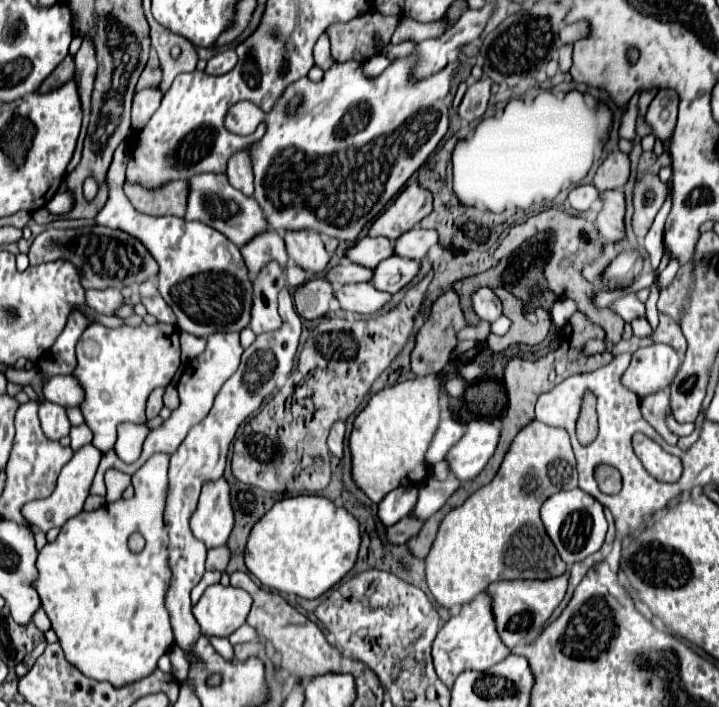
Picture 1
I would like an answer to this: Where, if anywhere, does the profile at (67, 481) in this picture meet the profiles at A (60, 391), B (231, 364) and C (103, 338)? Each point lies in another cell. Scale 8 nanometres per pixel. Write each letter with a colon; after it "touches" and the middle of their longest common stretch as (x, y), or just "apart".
A: apart
B: touches (95, 473)
C: touches (96, 447)

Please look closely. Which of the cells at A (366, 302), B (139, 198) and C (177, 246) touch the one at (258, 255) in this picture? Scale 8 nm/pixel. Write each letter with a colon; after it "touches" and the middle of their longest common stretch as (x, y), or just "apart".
A: apart
B: apart
C: touches (245, 263)

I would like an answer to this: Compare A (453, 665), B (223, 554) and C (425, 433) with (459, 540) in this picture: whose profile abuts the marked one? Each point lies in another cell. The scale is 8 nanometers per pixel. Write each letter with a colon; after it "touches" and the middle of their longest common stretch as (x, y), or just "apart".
A: touches (475, 597)
B: apart
C: apart

